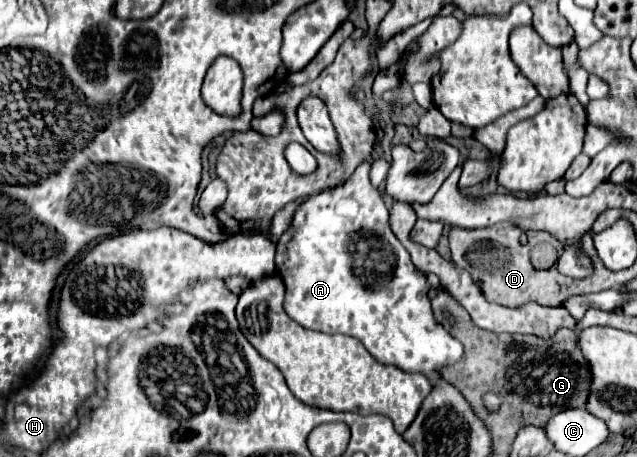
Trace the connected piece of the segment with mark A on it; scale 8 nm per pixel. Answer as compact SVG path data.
M361 164L357 166L357 170L351 174L349 180L345 180L341 186L333 188L333 190L325 190L319 192L311 198L307 198L293 214L289 228L283 232L283 236L277 240L277 256L275 256L275 266L277 266L277 274L281 276L283 284L285 284L285 302L283 308L287 312L287 316L291 320L295 320L297 324L301 324L303 328L309 330L319 330L319 332L327 332L327 334L349 334L357 340L363 342L363 346L371 352L373 358L377 358L383 364L393 364L405 372L423 372L429 378L435 374L439 376L439 368L447 366L447 364L455 364L461 356L463 356L463 344L459 340L455 340L441 324L435 322L433 312L431 312L431 304L427 298L427 290L429 284L425 280L425 274L417 270L417 266L411 262L409 252L403 248L403 244L395 238L395 234L391 232L389 226L389 210L381 200L381 194L375 186L371 186L369 182L369 164Z

